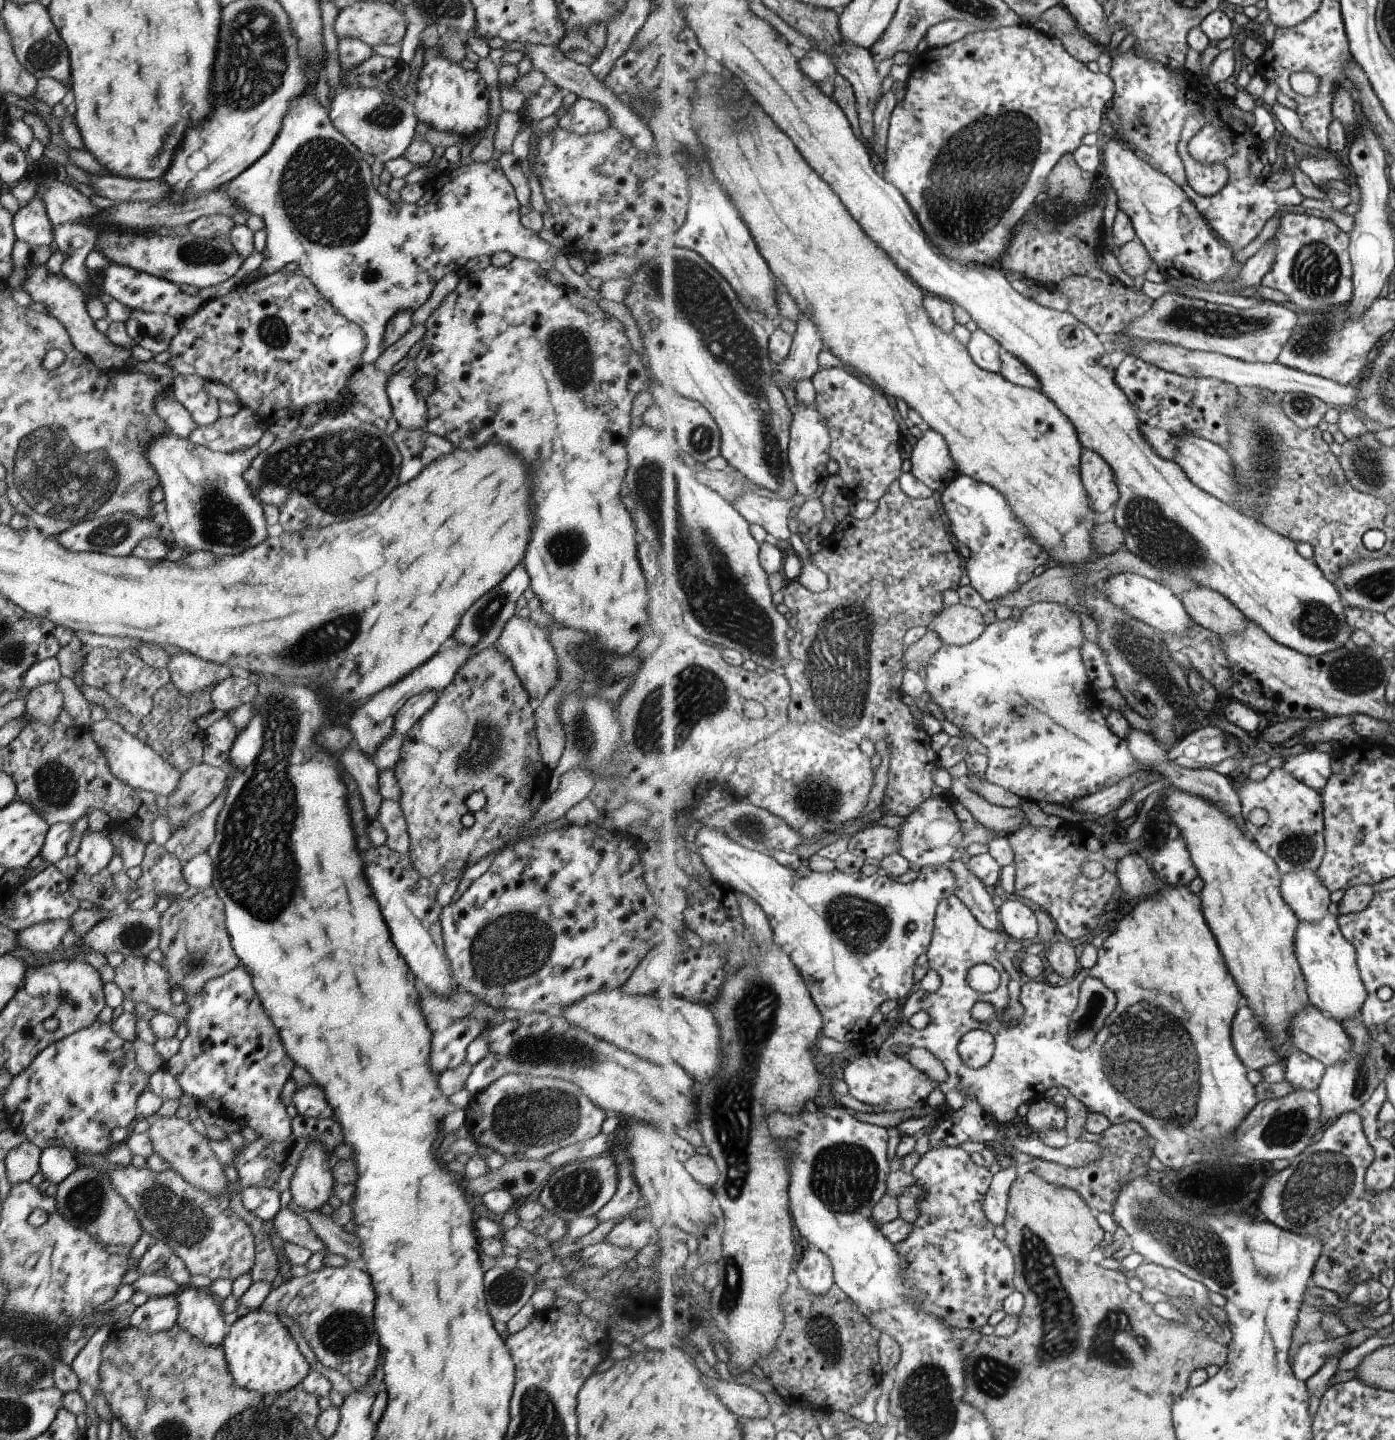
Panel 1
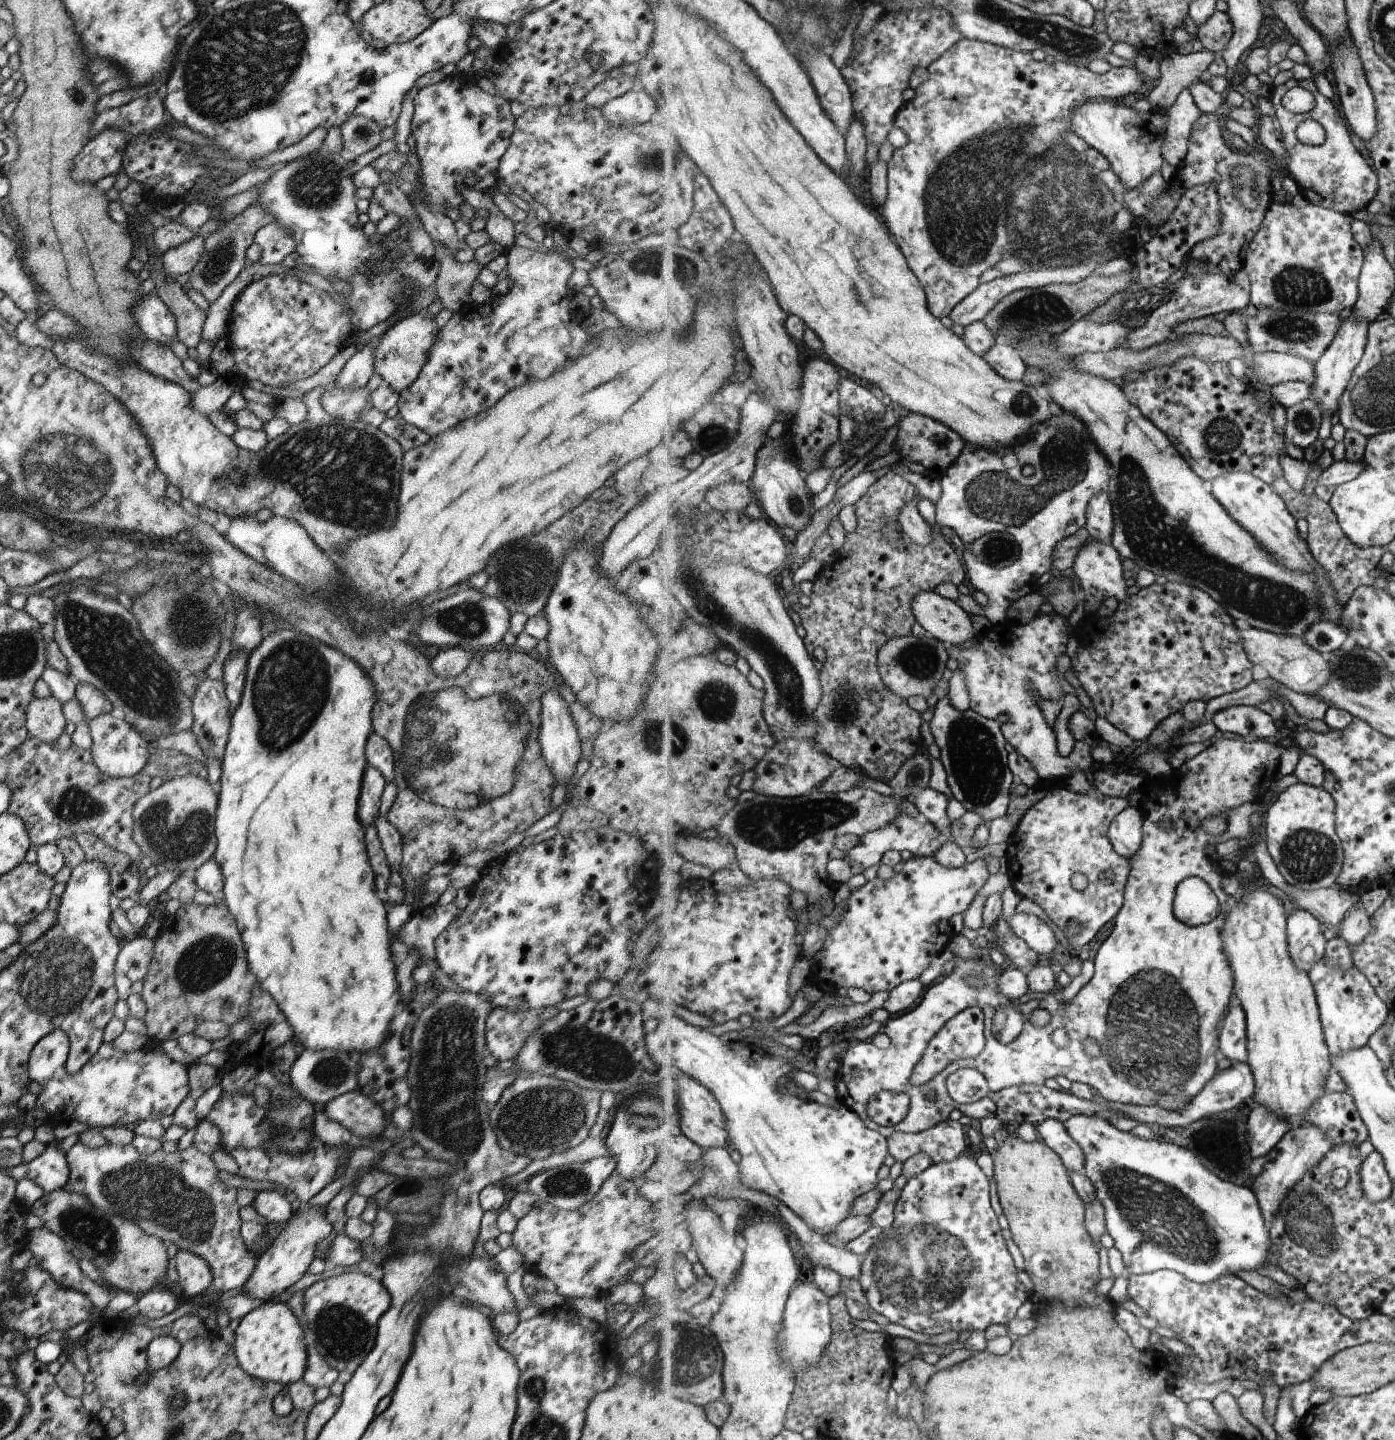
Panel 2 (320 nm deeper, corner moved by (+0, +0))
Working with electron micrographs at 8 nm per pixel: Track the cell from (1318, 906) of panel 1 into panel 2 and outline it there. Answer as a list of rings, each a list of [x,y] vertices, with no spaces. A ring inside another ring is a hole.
[[[1299,908],[1288,919],[1288,945],[1289,952],[1292,959],[1300,969],[1311,972],[1317,963],[1324,960],[1326,955],[1326,946],[1328,941],[1323,936],[1323,930],[1321,930],[1321,921],[1315,918],[1312,912]]]

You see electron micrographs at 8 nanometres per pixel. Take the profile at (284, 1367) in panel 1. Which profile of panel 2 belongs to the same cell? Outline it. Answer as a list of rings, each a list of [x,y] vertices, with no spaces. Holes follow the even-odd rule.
[[[269,1300],[240,1318],[232,1347],[244,1373],[264,1381],[286,1384],[302,1378],[307,1360],[305,1341],[303,1328],[289,1307]]]

